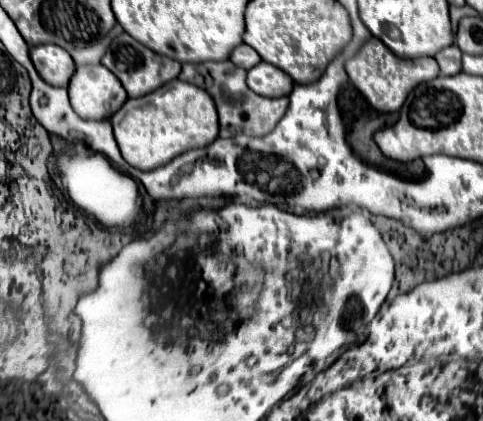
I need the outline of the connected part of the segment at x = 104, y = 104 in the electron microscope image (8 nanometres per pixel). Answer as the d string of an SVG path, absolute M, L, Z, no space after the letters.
M80 65L70 79L72 109L84 119L110 117L126 99L124 87L104 65Z

